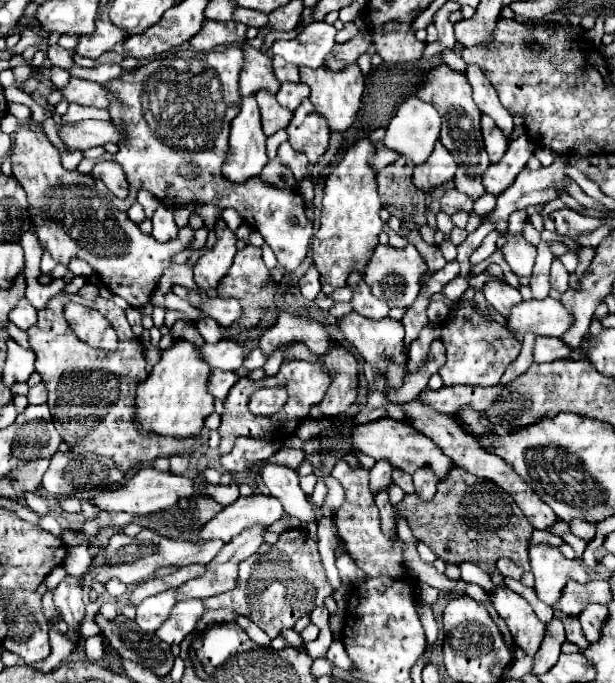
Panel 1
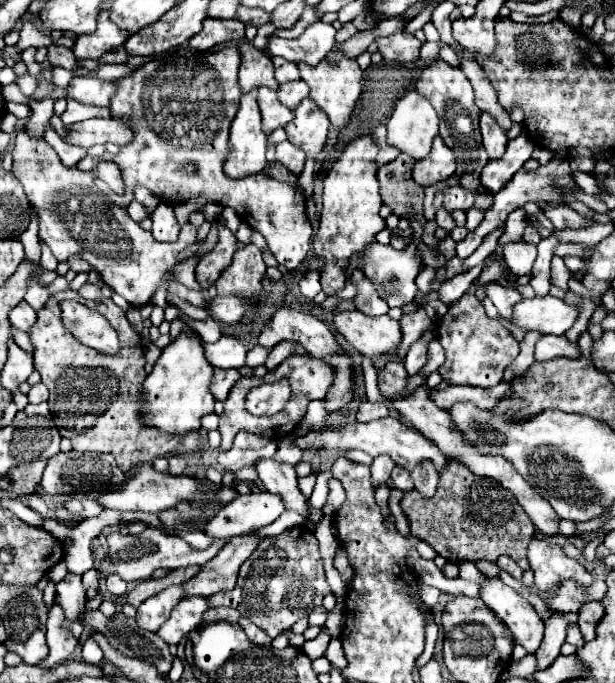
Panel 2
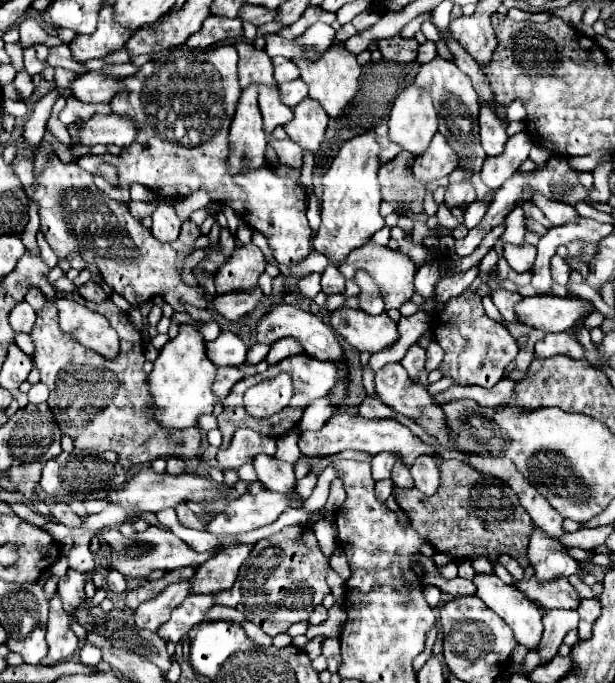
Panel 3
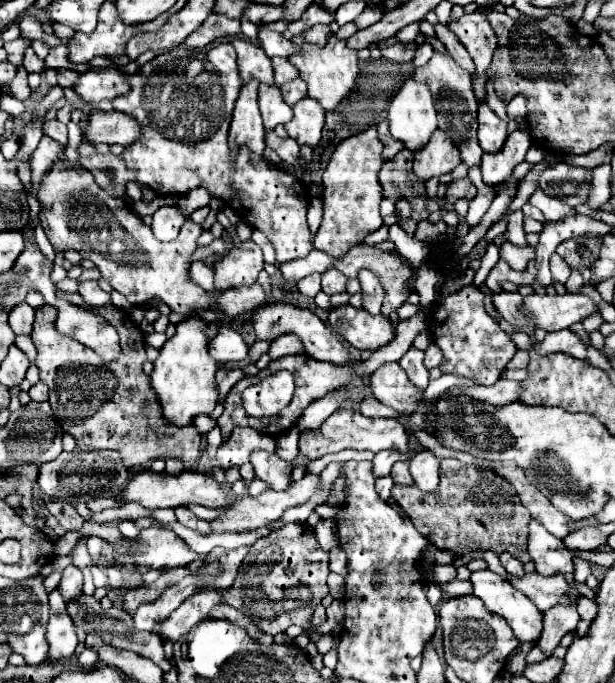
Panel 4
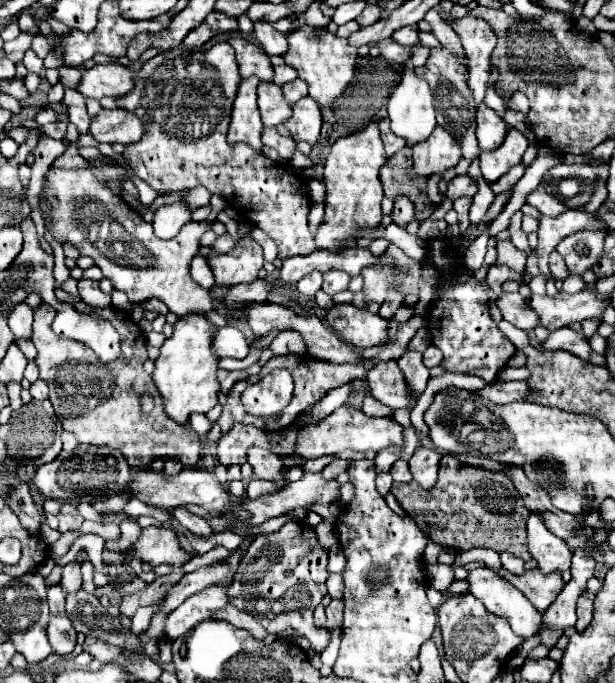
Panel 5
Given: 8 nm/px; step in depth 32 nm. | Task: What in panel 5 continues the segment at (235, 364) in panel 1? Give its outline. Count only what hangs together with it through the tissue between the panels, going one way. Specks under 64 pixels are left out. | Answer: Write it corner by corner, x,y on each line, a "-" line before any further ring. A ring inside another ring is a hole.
224,326
218,328
214,340
212,340
212,352
218,358
246,358
248,356
248,344
238,328

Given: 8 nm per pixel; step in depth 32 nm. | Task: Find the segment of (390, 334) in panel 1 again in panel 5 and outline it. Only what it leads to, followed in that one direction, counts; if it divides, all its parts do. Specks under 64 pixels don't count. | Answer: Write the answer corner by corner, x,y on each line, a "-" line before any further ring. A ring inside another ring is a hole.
336,304
328,310
326,322
348,344
358,348
370,348
388,342
388,320
372,314
366,308
354,308
352,304

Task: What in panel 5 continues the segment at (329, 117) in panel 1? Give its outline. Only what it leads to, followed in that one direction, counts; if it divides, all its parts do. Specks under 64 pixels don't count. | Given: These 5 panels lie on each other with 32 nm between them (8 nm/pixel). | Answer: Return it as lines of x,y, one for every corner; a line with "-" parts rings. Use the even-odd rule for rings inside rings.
304,26
298,32
292,32
288,36
290,50
284,56
284,60
292,68
296,68
298,78
302,78
308,84
308,96
312,96
320,106
330,108
344,94
344,90
348,86
352,86
358,50
352,48
348,44
348,40
338,38
332,32
324,32
324,36
320,36
320,38
310,38
312,32
314,32
314,28
310,28
310,26

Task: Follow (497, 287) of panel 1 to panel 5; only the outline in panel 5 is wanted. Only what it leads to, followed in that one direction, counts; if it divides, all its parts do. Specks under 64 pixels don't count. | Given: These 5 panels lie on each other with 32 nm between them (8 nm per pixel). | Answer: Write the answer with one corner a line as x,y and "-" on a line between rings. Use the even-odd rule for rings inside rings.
504,292
494,302
496,302
502,318
508,320
510,324
514,324
516,328
520,328
520,330
530,334
538,326
536,314
532,314
532,310
526,306
524,298
518,292
514,292
514,294

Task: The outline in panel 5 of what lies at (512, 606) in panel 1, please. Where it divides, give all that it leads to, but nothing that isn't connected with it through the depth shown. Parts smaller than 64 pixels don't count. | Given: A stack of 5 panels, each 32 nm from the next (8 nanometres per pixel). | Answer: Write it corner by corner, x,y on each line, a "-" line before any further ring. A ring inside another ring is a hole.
478,568
478,570
472,570
468,574
468,584
470,584
470,594
476,596
486,608
488,612
496,614
496,616
502,616
508,620
508,624
512,626
512,630
520,636
520,638
532,638
538,634
540,630
540,624
542,624
542,614
532,606
532,602
522,596
520,590
516,590
508,580
500,578
496,572
488,570
488,568

